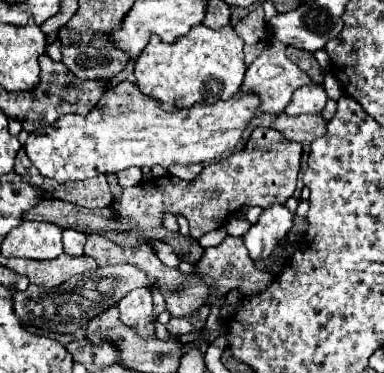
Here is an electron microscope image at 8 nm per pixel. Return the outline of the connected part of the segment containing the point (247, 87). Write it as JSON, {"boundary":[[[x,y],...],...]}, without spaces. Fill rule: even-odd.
{"boundary":[[[273,40],[253,60],[253,64],[249,66],[249,70],[245,74],[245,80],[241,84],[241,92],[243,94],[253,94],[261,100],[261,104],[257,106],[257,116],[261,116],[261,114],[281,114],[285,110],[285,106],[291,102],[293,92],[297,88],[305,86],[305,84],[311,84],[311,78],[285,56],[285,48],[287,48],[287,44],[283,44],[279,40]]]}

